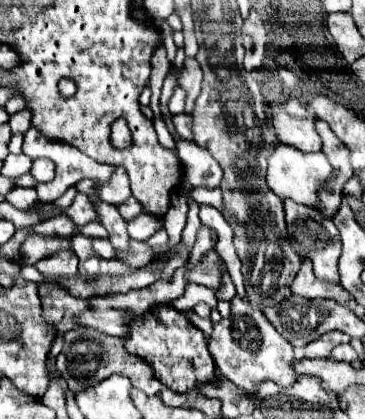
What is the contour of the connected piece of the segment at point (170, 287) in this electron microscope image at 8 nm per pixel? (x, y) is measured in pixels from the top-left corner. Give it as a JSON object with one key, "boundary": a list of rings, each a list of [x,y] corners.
{"boundary":[[[179,268],[171,282],[169,280],[159,280],[153,286],[141,288],[141,290],[129,290],[125,294],[111,294],[111,296],[95,296],[89,298],[89,308],[85,312],[79,314],[79,318],[75,318],[77,324],[87,326],[87,328],[97,328],[99,332],[111,334],[111,336],[127,336],[129,326],[127,322],[131,320],[131,316],[143,316],[143,312],[147,312],[153,304],[169,304],[171,300],[179,298],[185,292],[187,280],[183,276],[183,268]]]}

